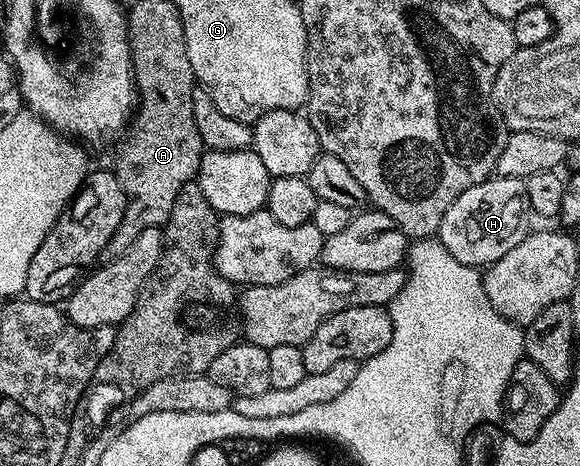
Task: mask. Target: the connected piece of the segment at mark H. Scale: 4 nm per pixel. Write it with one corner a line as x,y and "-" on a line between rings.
495,175
464,190
464,194
460,194
460,198
448,206
448,214
444,214
444,222
440,222
436,236
448,254
452,254
452,258
465,264
489,266
504,258
512,246
524,239
532,228
530,220
532,221
532,213
526,181

